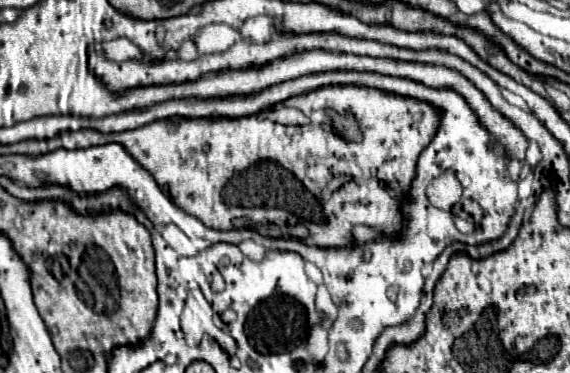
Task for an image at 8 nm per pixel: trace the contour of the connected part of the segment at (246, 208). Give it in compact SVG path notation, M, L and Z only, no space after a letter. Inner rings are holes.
M327 86L327 88L319 88L311 94L305 94L305 96L295 96L287 102L287 106L293 106L293 108L299 108L303 110L305 116L309 116L311 124L309 126L281 126L281 124L275 124L267 118L261 118L261 116L249 116L249 118L239 118L239 120L229 120L229 118L219 118L219 120L179 120L179 126L177 130L169 130L167 128L167 122L161 120L161 122L151 122L143 128L137 128L137 130L127 130L127 132L117 132L117 134L101 134L101 132L95 132L95 146L103 146L103 144L109 144L109 142L117 142L121 144L133 158L137 164L141 164L153 178L155 182L163 188L163 190L169 190L173 202L185 210L187 214L193 214L195 218L199 218L205 226L213 228L213 230L233 230L233 228L251 228L251 230L257 230L261 236L265 238L289 238L289 234L285 232L283 226L291 226L291 224L303 224L307 230L309 230L309 238L307 238L307 244L309 246L321 246L321 248L333 248L333 246L357 246L355 242L355 236L353 236L353 228L355 226L369 226L377 236L393 236L393 234L399 234L403 228L405 228L405 216L403 216L403 198L407 198L407 192L411 190L411 182L415 180L415 162L421 154L421 150L431 142L433 134L437 132L437 126L439 126L439 112L437 108L433 108L431 104L427 102L421 102L421 100L415 100L415 98L401 98L401 96L391 96L391 94L385 94L381 90L373 90L373 88L359 88L359 86ZM327 112L335 112L335 114L341 114L341 116L353 116L359 126L361 126L361 132L363 132L363 140L357 144L357 142L345 142L343 138L339 138L337 134L333 132L327 132L323 130L323 126L331 126L331 120L327 116ZM333 176L349 176L349 180L337 188L331 198L325 202L321 198L321 192L323 188L327 186L327 182L333 178Z

